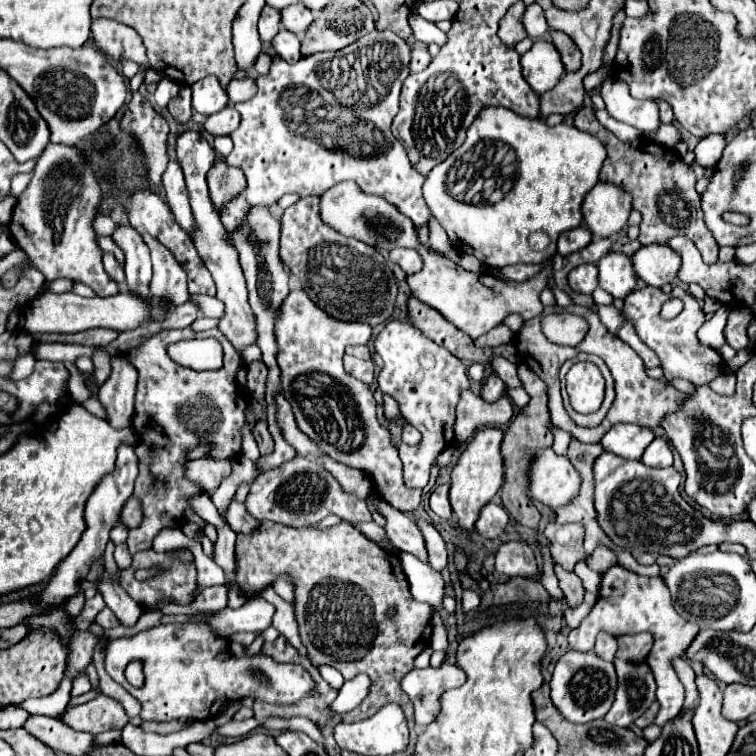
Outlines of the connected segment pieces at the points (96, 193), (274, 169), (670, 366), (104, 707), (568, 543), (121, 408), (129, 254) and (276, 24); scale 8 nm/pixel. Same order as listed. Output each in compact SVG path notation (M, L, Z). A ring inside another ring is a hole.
M49 142L37 158L31 182L17 198L9 222L11 236L29 254L31 264L41 270L45 280L69 278L87 284L97 296L115 296L119 294L119 286L103 268L103 250L97 244L93 228L93 218L99 214L101 202L101 186L85 154L77 146Z
M373 30L371 34L363 36L361 40L367 40L363 48L355 48L355 44L339 50L339 52L317 52L311 56L303 56L297 64L287 64L277 54L271 60L269 74L257 76L257 94L249 98L247 102L231 104L241 116L239 128L233 132L233 150L225 158L229 166L239 166L245 172L247 178L247 190L245 198L253 206L271 206L275 204L283 194L299 194L303 196L321 196L325 190L329 190L333 184L343 180L353 180L359 184L359 188L367 194L377 194L395 204L407 218L413 220L415 226L427 224L431 218L431 212L423 200L421 186L425 176L421 176L409 162L405 148L401 142L391 134L391 122L399 108L399 90L403 80L409 76L409 60L411 52L405 48L405 42L397 42L399 46L387 46L387 30L379 32ZM361 92L385 92L381 96L385 102L381 106L377 102L361 102ZM353 108L363 108L359 112L359 120L373 122L371 128L379 132L381 142L375 144L375 152L347 152L347 148L341 148L337 144L337 126L341 124L341 118L337 116L337 110L345 110L347 116L353 116Z
M643 286L633 290L627 298L625 298L625 306L623 306L623 314L633 320L639 338L649 346L659 356L664 376L667 380L675 378L689 380L695 386L699 384L709 384L713 378L717 378L723 368L725 368L725 360L721 358L721 354L717 350L711 350L707 346L703 346L697 340L697 330L703 326L705 322L705 314L701 310L701 306L697 304L697 300L681 290L679 286L673 288L671 298L681 298L683 300L683 310L679 316L671 318L671 320L663 320L659 316L661 306L665 302L665 294L659 288L653 286Z
M99 694L87 704L65 710L59 720L73 730L83 730L95 736L110 730L121 730L127 724L127 714L119 702Z
M551 522L545 528L545 536L551 542L553 562L563 566L565 570L573 570L573 566L583 560L583 536L585 528L581 524L557 524Z
M125 354L111 358L111 374L101 386L101 404L109 414L109 424L115 428L131 426L135 402L137 372L127 364Z
M119 226L119 230L113 234L113 240L125 252L127 290L135 292L135 296L147 296L147 300L151 300L151 256L141 234L135 232L135 228Z
M265 6L259 18L259 36L263 42L271 42L281 30L281 12L277 8Z

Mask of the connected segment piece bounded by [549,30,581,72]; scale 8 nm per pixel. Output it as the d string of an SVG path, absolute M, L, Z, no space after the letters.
M549 30L549 32L551 32L551 38L553 38L553 46L561 54L561 60L565 64L565 70L567 72L579 70L581 68L581 52L575 46L575 42L571 42L563 32L557 32L557 30Z

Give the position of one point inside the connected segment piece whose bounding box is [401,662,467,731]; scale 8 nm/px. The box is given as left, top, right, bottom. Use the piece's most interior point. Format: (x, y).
(423, 687)

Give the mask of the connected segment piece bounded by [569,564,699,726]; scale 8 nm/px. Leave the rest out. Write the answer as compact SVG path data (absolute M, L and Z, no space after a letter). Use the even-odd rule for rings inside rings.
M613 566L603 574L603 582L601 582L601 590L599 590L599 600L595 604L595 608L591 610L591 614L579 624L579 628L569 632L569 648L571 650L579 650L579 652L589 652L595 646L595 638L597 634L605 630L611 636L621 636L621 634L637 634L637 632L651 632L655 638L655 644L649 652L649 666L655 674L657 680L657 702L659 702L659 712L653 720L653 724L663 726L667 720L671 720L673 716L677 716L683 708L683 700L685 700L685 690L683 684L679 682L671 660L673 658L681 658L685 648L693 642L693 638L699 632L697 624L691 624L687 620L683 620L673 604L671 604L671 596L667 590L667 584L663 582L663 578L647 578L647 576L639 576L633 574L629 570L625 570L623 566Z

